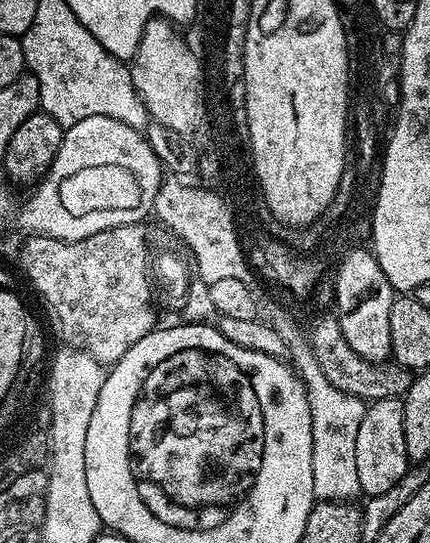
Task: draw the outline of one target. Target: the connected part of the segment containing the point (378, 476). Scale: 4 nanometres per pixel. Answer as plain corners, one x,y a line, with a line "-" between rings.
402,398
377,399
366,404
357,425
357,481
364,496
380,495
393,489
409,469
405,449
405,413

